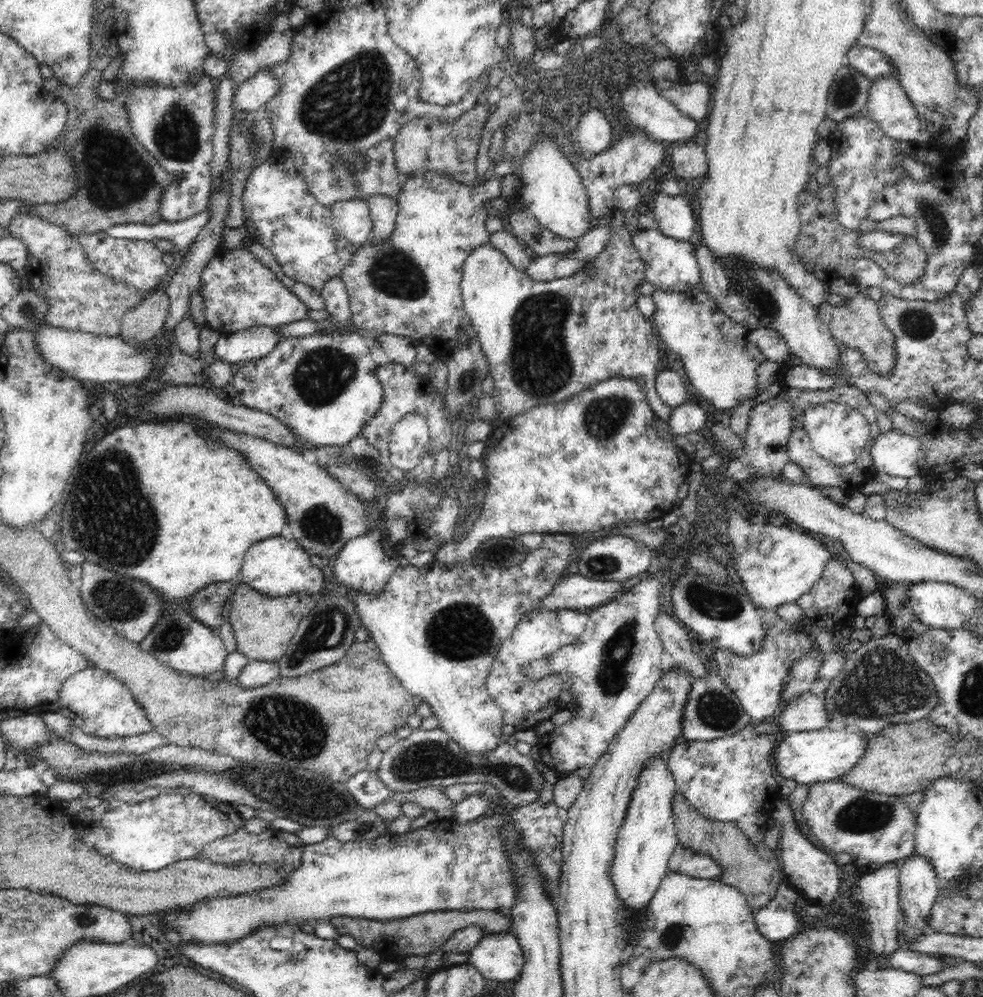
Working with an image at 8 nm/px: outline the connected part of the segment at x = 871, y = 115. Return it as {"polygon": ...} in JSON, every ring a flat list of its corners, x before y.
{"polygon":[[896,77,872,79,866,102,866,117,873,120,888,138,895,141,910,142,924,139,922,131,923,118,918,114,906,91,902,89]]}

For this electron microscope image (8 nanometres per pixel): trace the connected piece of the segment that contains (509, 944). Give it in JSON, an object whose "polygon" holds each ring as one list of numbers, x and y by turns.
{"polygon":[[511,931,484,935,468,952,468,962,482,973,486,980,519,978,524,955,522,947]]}

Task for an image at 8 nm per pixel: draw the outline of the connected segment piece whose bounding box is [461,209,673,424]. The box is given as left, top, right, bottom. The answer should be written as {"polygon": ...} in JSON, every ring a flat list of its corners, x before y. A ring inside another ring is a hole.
{"polygon":[[615,209,613,215,606,220,609,229,611,230,610,238,607,240,607,245,604,250,596,256,588,264,588,269,590,269,590,274,585,274,585,272,578,272,573,276,568,276,566,278,560,278,557,280,550,280,548,282,536,282,531,280,524,271,516,269,510,262,509,259,498,250,492,243,484,243,478,245,474,250,471,250,464,260,464,266,462,268,462,297,464,302,463,309,466,314,470,317,472,323,472,329,474,328,476,332,477,341,482,345,482,351,490,363,490,376,494,381,494,390,491,395,496,403,497,415,500,417,501,421,507,420,510,417,528,412,535,407,540,407,544,405,552,405,555,403,560,403,570,399,571,397,577,396,581,390,588,387,593,387,595,384,602,382,603,380,612,377,628,377,631,379,640,379,644,385,644,392,646,394,646,399,648,404,652,408,652,411,657,416,657,418,668,424,672,409,664,404,664,401,660,399,660,395,655,388,655,378,657,376,656,364,658,364,660,358,660,346,658,346,658,332,655,331,653,322,647,319,637,308,637,299,641,296,639,292,640,286,645,281,645,265,642,262,640,253,638,249,634,247,634,241,632,241,632,236,636,234,640,229,634,228,634,230,628,230,626,224,624,223,624,211]]}

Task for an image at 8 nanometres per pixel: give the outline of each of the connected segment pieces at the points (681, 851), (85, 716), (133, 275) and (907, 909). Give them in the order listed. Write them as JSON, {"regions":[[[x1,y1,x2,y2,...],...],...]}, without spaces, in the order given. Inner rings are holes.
{"regions":[[[682,845,675,848,668,862,669,872,680,872,693,878,717,879,724,872,722,865,708,855,696,853]],[[94,666,72,674,70,678,64,680,62,690,58,693,60,693,58,712,70,717,86,734,99,738,123,738,153,731,152,721,148,719,146,709,136,702,130,689,114,675]],[[106,231,78,233,75,236,82,245,94,271,114,282,123,283,141,292,150,292,171,274,171,269,163,262,163,253,148,240,128,240,111,237]],[[914,854,901,863,899,868,899,903,905,917,900,922,899,932,903,938,914,940,916,936,929,933,928,920,930,920,932,906,938,899,940,888,937,880,938,875,934,872,934,868,923,856]]]}

